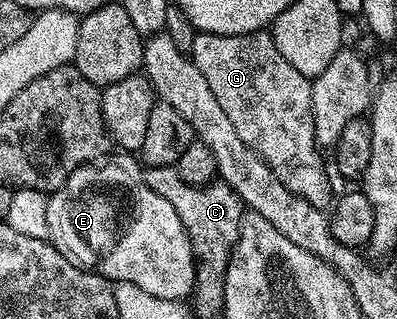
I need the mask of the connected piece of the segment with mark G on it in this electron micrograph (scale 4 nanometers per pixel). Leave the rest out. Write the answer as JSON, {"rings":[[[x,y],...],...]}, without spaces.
{"rings":[[[268,30],[252,31],[242,35],[212,35],[202,31],[194,37],[191,58],[193,64],[203,73],[203,77],[207,77],[207,85],[211,89],[215,101],[219,101],[223,113],[227,113],[227,121],[231,121],[231,125],[235,125],[235,133],[239,133],[239,137],[243,137],[243,141],[247,141],[247,145],[251,149],[255,149],[255,153],[269,166],[271,173],[275,173],[275,177],[279,177],[279,181],[283,181],[283,185],[287,185],[287,189],[291,193],[303,197],[311,205],[322,209],[328,208],[331,203],[331,195],[329,199],[329,175],[325,172],[325,163],[321,160],[322,152],[315,141],[315,125],[313,124],[313,114],[311,113],[311,89],[313,84],[310,76],[299,73],[299,69],[295,69],[295,65],[291,65],[291,61],[287,61],[287,57],[283,57],[283,53],[279,53],[279,49],[275,49],[275,41],[272,34]]]}

